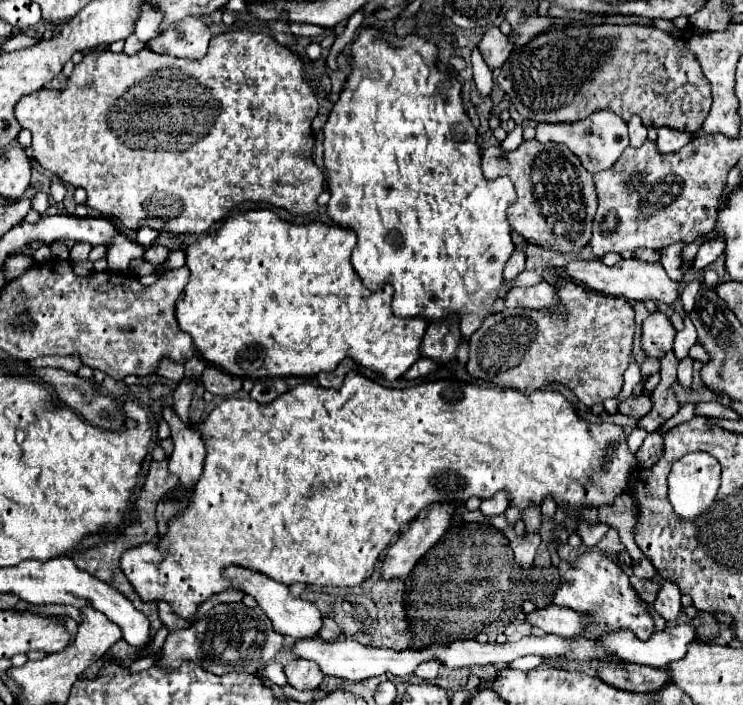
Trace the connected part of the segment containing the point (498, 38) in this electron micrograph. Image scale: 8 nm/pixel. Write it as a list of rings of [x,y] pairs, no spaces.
[[[489,27],[479,43],[479,53],[483,55],[483,61],[491,71],[499,69],[507,61],[511,51],[513,51],[513,43],[509,43],[507,35],[503,35],[499,27]]]

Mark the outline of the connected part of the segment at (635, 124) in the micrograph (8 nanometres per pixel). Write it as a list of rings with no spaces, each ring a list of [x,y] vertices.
[[[631,117],[629,121],[629,139],[631,139],[631,147],[641,147],[647,141],[647,129],[645,125],[641,125],[639,117]]]

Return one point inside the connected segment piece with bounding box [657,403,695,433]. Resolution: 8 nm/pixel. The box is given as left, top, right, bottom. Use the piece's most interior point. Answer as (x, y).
(686, 412)

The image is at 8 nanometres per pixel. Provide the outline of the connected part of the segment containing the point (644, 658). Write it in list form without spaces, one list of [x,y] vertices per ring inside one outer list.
[[[681,623],[671,625],[665,631],[655,631],[649,641],[637,641],[633,633],[607,633],[601,637],[601,645],[609,649],[619,661],[649,665],[649,667],[665,667],[673,661],[679,661],[687,653],[687,645],[695,641],[695,627]]]

